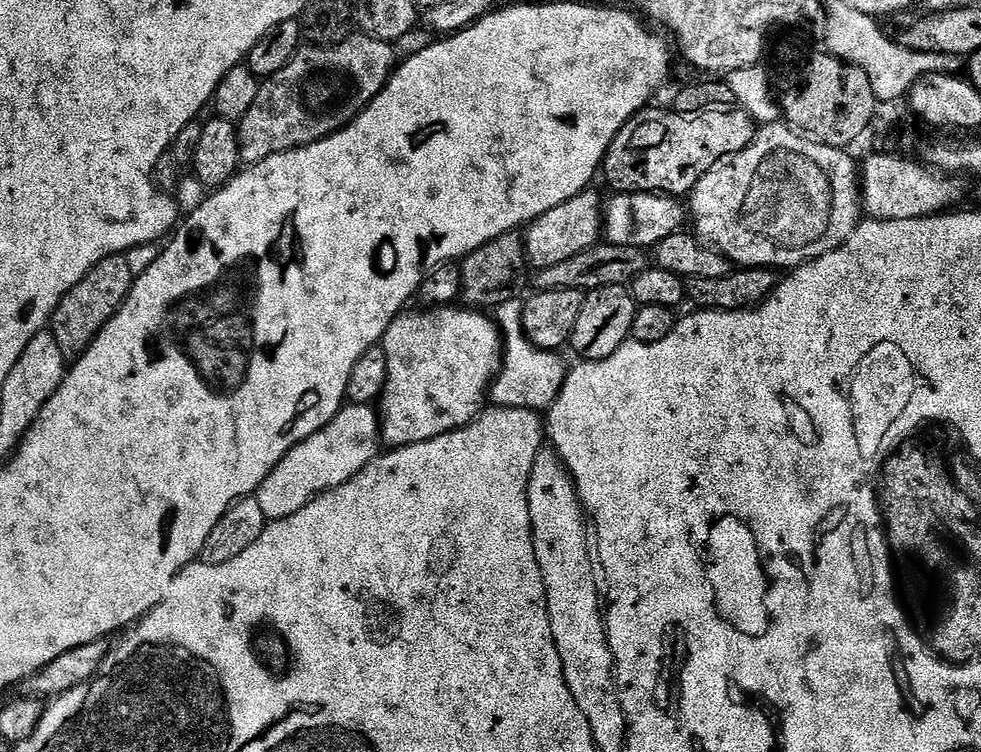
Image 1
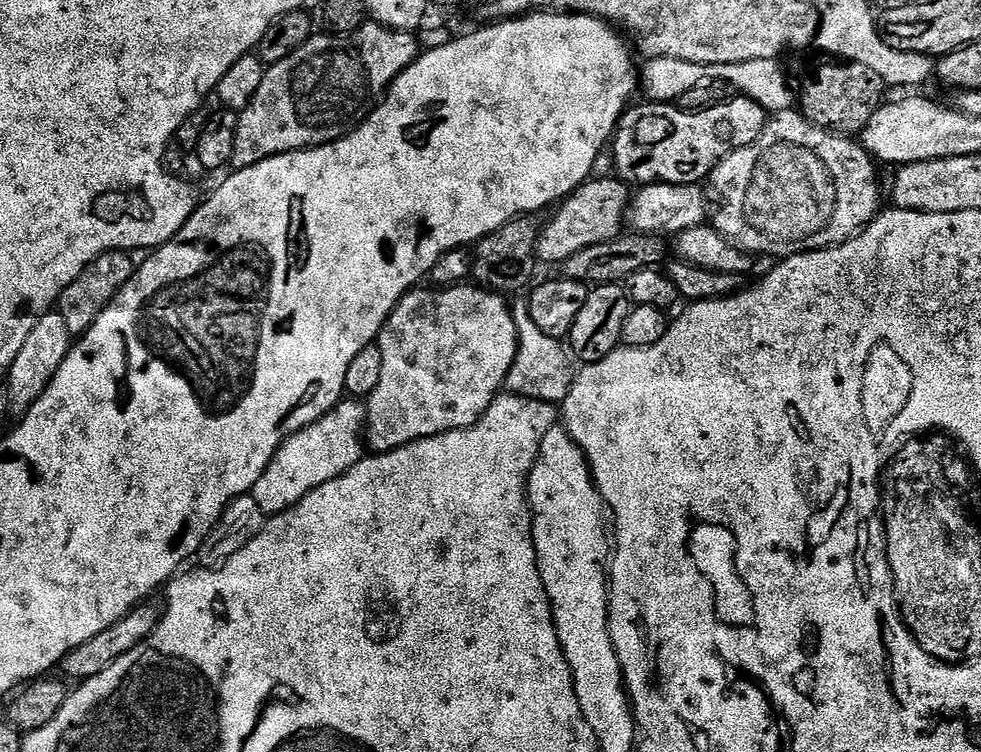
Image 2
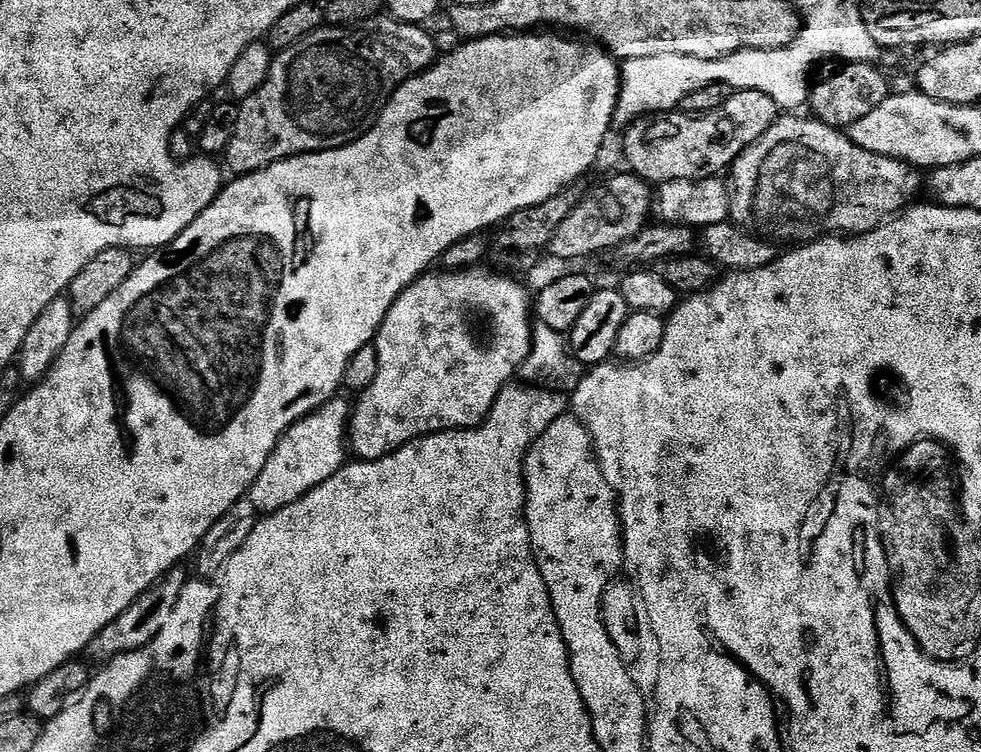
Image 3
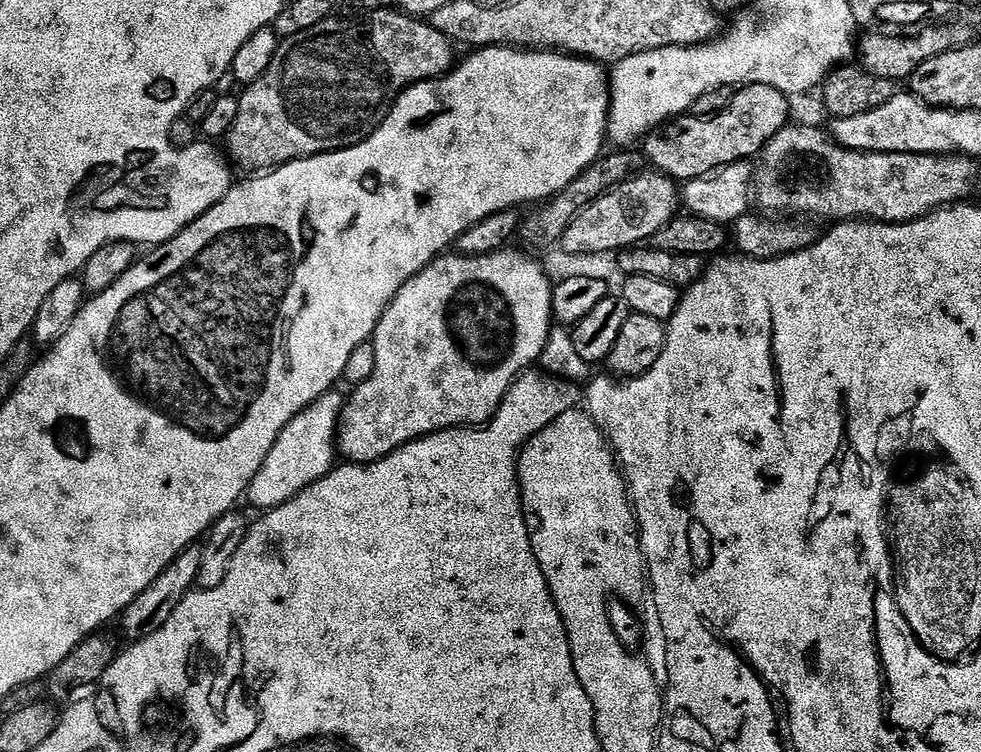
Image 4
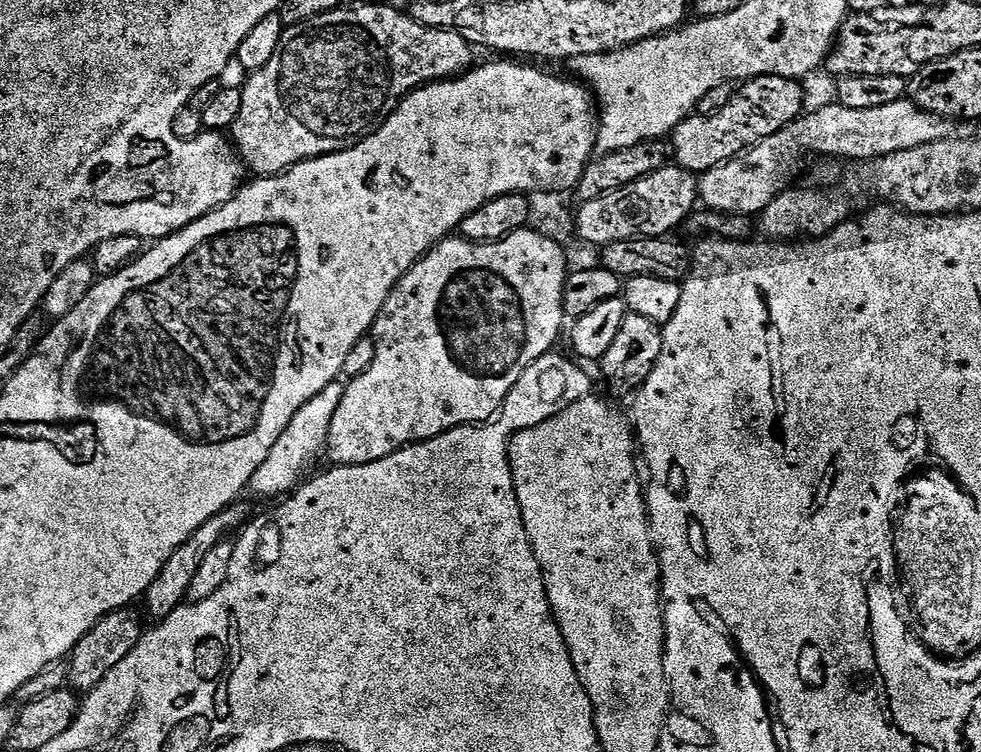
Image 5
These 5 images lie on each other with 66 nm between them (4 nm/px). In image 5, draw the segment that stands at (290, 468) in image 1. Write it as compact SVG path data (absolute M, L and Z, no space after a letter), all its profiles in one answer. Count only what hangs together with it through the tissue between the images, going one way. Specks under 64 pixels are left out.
M337 382L326 386L322 394L314 394L314 398L310 398L310 402L306 402L306 406L302 406L302 410L294 414L294 418L290 418L290 426L286 426L286 430L278 434L278 442L270 446L270 454L266 454L266 462L262 462L258 470L254 470L250 485L251 492L258 496L284 498L305 479L304 471L307 470L308 463L319 452L321 455L325 451L330 434L330 422L334 420L334 410L338 408L338 402L342 400L343 393L343 383Z

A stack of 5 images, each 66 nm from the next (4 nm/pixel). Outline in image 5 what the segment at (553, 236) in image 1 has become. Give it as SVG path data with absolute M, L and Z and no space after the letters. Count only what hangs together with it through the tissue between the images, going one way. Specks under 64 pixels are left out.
M669 164L646 177L638 179L616 191L607 192L596 199L583 203L576 214L575 231L587 245L601 248L610 242L624 241L634 236L658 237L669 235L674 228L679 229L689 214L699 203L699 177L677 164Z

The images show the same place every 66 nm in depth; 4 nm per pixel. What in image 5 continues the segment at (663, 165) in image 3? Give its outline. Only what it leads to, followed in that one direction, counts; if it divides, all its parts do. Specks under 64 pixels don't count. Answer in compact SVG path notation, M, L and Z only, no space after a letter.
M754 76L747 82L739 85L738 91L732 97L732 101L708 115L693 114L687 116L683 122L670 133L672 155L675 163L686 171L695 174L703 174L710 171L714 166L724 164L745 152L747 148L753 148L758 142L778 134L783 128L799 120L805 111L803 104L804 85L799 79L791 76Z

